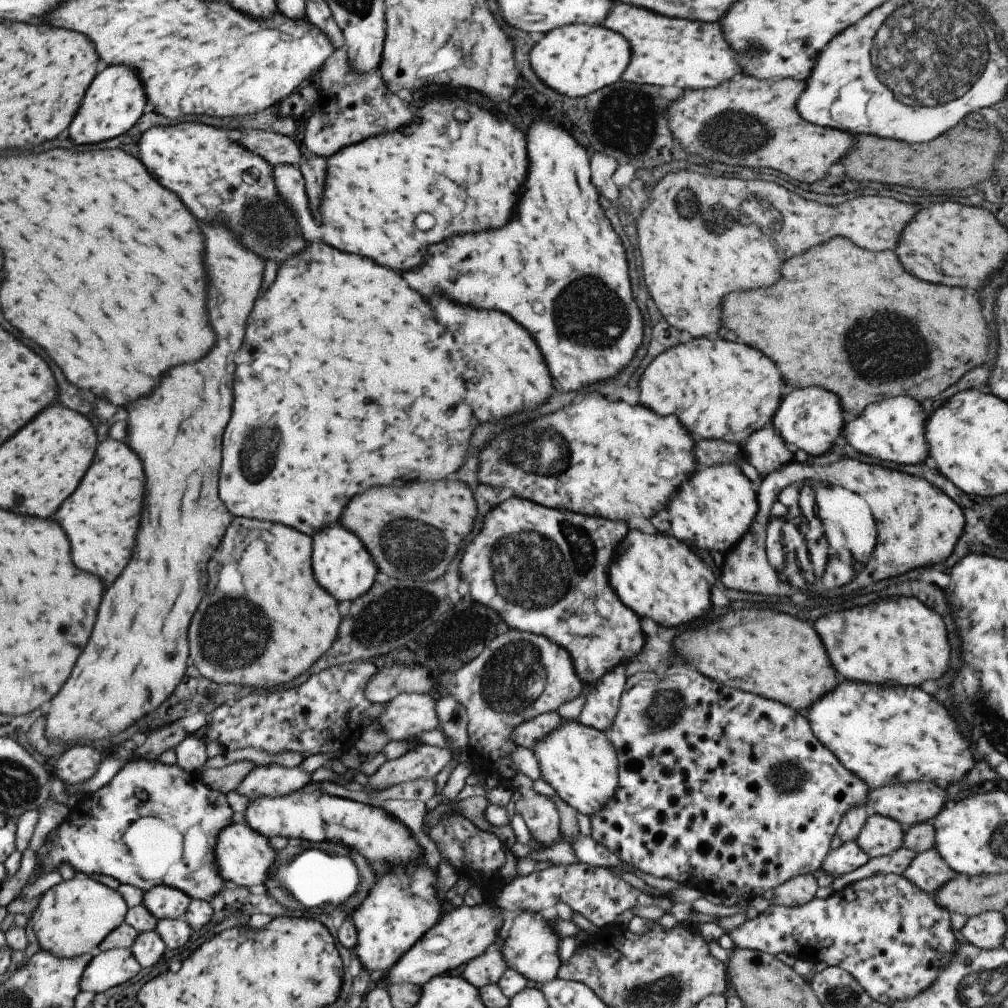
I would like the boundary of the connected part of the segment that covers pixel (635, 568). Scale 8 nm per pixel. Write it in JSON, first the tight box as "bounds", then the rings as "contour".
{"bounds":[607,530,715,626],"contour":[[[629,530],[615,546],[607,574],[609,586],[619,600],[637,616],[647,616],[657,624],[677,626],[709,610],[709,588],[715,580],[711,570],[705,568],[685,543],[671,536]]]}

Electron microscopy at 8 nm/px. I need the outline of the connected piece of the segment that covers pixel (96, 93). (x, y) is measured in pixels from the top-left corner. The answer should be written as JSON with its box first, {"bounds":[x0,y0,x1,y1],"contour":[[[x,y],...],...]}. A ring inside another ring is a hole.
{"bounds":[69,64,146,144],"contour":[[[124,64],[107,66],[93,78],[93,82],[87,88],[81,106],[73,122],[69,124],[69,138],[76,144],[87,144],[124,134],[142,115],[146,102],[143,85],[133,69]]]}

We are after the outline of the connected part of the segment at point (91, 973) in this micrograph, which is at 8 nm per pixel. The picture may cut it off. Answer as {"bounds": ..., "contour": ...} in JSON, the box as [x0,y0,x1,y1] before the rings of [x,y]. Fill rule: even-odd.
{"bounds":[79,949,141,995],"contour":[[[130,949],[98,951],[85,966],[79,985],[82,992],[94,995],[127,982],[139,970],[141,967]]]}

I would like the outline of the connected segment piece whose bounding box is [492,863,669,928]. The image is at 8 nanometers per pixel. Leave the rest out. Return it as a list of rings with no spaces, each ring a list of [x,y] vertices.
[[[583,863],[569,866],[550,865],[544,870],[517,877],[508,884],[503,884],[492,901],[501,910],[501,918],[506,924],[509,924],[521,911],[549,913],[557,902],[563,902],[573,912],[584,916],[596,928],[613,924],[621,912],[633,906],[655,906],[657,910],[669,906],[665,896],[649,896],[630,886],[607,868],[595,868]]]

